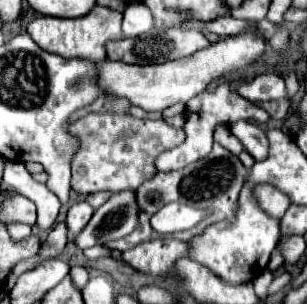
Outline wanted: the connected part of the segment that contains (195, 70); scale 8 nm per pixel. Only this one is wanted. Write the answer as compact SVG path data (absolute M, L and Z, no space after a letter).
M246 30L240 36L224 38L188 58L164 62L164 64L124 64L124 62L112 62L106 60L102 64L96 64L98 68L98 90L104 92L110 98L126 98L130 106L138 106L146 112L164 110L176 102L188 102L192 96L200 94L200 90L206 90L214 80L222 78L226 72L234 68L242 68L256 60L264 52L264 38L256 36L254 30Z

